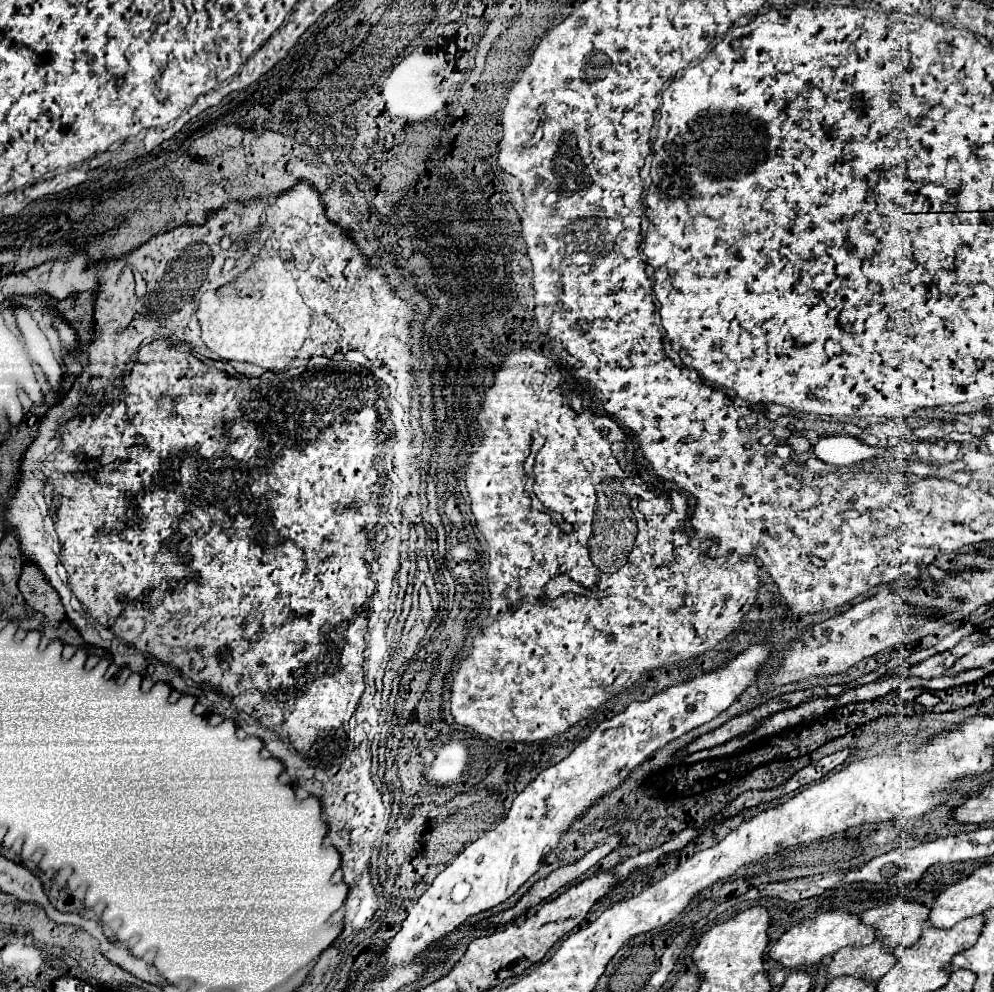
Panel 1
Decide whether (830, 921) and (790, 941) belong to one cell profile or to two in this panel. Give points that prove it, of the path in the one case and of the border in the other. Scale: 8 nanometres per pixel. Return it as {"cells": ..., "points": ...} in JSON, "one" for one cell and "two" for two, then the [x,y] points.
{"cells":"one","points":[[812,938]]}

